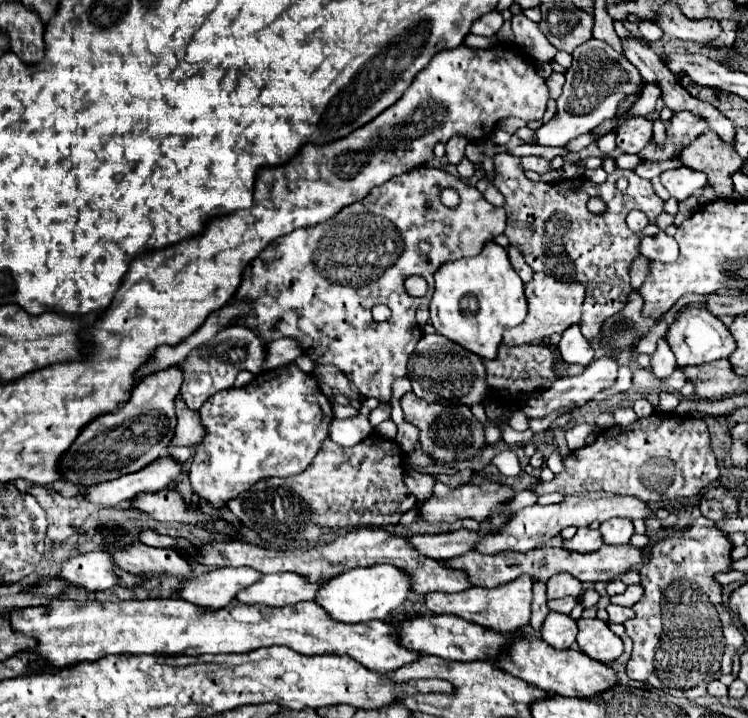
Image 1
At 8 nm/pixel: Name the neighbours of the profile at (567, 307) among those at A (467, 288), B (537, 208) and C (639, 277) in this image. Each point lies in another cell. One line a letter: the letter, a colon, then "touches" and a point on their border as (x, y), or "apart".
A: touches (523, 319)
B: touches (564, 282)
C: apart

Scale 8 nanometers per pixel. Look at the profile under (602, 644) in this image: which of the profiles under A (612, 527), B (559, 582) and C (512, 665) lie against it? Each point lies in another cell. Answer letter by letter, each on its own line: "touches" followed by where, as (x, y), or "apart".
A: apart
B: apart
C: touches (594, 658)

